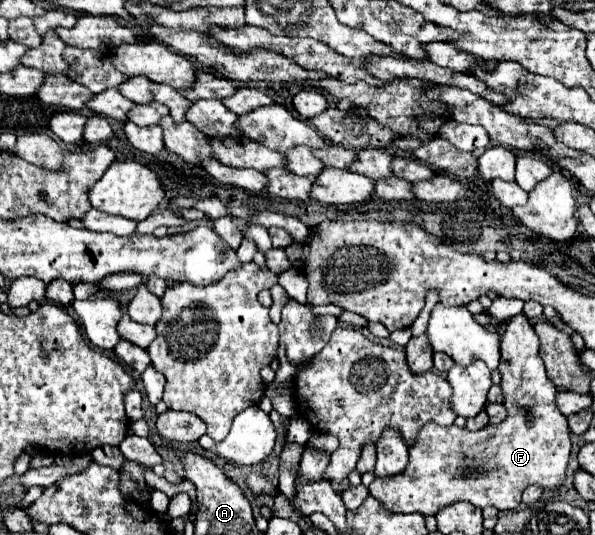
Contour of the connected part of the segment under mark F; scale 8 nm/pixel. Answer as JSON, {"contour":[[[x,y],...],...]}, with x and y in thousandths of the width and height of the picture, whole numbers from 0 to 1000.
{"contour":[[[881,587],[864,591],[854,609],[850,624],[840,636],[840,684],[837,695],[844,703],[844,733],[847,733],[847,763],[854,770],[850,785],[840,793],[820,793],[813,804],[790,807],[770,796],[736,796],[729,789],[716,793],[699,830],[689,837],[689,864],[682,879],[659,893],[629,893],[618,908],[622,923],[645,938],[649,950],[659,957],[706,957],[706,961],[733,961],[739,950],[783,935],[800,950],[830,946],[837,953],[864,953],[874,946],[874,931],[881,912],[904,905],[914,916],[934,916],[945,908],[951,893],[951,871],[958,856],[958,804],[951,781],[934,763],[934,721],[918,699],[914,677],[904,662],[904,628]]]}

